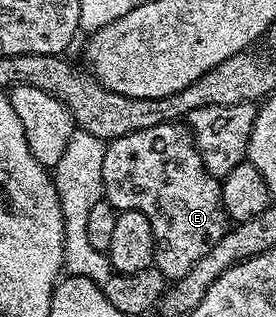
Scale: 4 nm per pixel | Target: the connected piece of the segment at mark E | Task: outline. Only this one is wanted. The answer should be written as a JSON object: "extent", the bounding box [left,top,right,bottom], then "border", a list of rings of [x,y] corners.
{"extent":[101,121,229,280],"border":[[[182,121],[157,124],[153,128],[141,128],[141,132],[129,132],[129,136],[110,139],[106,143],[105,164],[101,164],[103,196],[113,204],[116,212],[136,210],[149,216],[155,237],[154,265],[168,280],[185,276],[217,240],[229,229],[227,209],[223,206],[223,187],[220,179],[208,172],[195,146],[195,136]]]}

